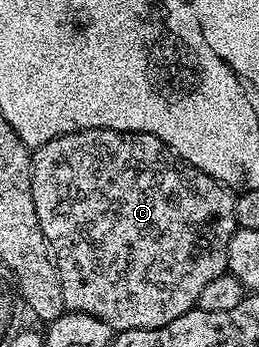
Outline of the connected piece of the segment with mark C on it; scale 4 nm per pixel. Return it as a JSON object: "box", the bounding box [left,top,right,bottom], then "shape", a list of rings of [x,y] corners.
{"box":[31,129,237,331],"shape":[[[86,129],[80,133],[66,133],[60,137],[49,139],[49,143],[38,146],[31,154],[31,190],[33,191],[33,207],[37,207],[37,219],[41,223],[41,231],[47,240],[47,248],[51,251],[59,278],[61,279],[61,295],[63,308],[76,313],[88,313],[105,323],[109,323],[112,331],[124,329],[160,329],[165,323],[173,323],[181,315],[196,308],[201,290],[212,279],[228,272],[227,248],[229,239],[237,228],[235,223],[236,194],[217,179],[205,175],[189,162],[176,157],[161,139],[148,133],[122,133],[112,129]]]}

